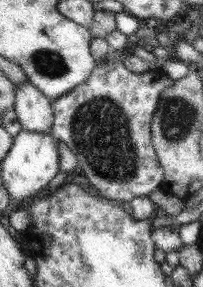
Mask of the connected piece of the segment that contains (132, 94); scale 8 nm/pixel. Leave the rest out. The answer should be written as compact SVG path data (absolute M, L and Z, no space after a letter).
M105 60L98 62L91 70L85 83L50 99L53 122L48 134L56 141L61 141L75 155L83 177L97 189L99 197L117 203L129 202L133 197L147 196L163 186L163 169L151 144L150 123L161 90L171 86L171 82L159 69L133 73L119 60Z

